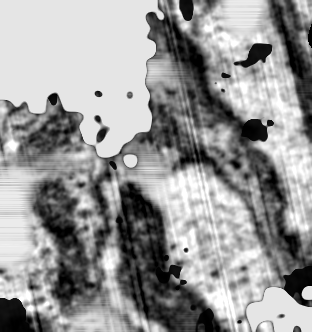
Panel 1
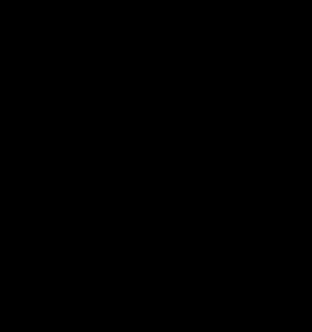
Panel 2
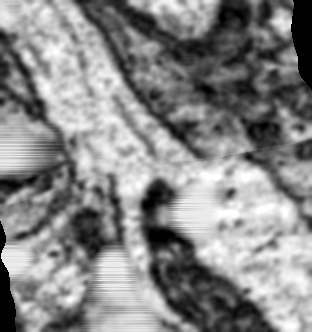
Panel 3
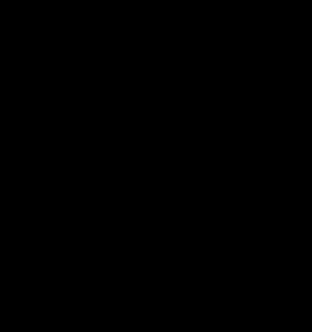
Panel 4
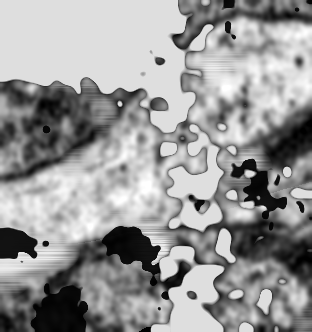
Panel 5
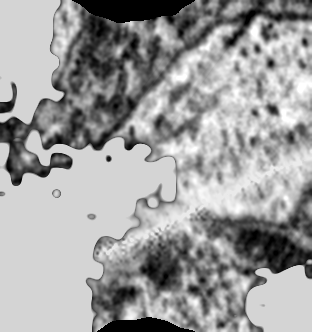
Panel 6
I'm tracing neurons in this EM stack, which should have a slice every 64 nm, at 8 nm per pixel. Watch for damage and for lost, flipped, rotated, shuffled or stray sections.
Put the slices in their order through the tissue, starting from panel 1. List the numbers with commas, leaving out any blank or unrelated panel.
1, 3, 5, 6

